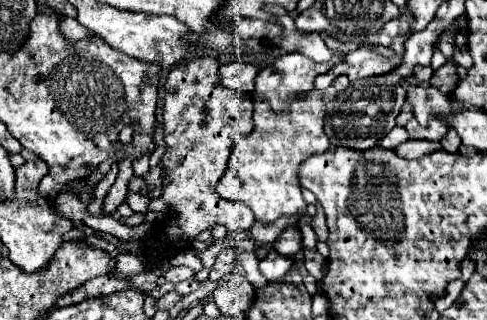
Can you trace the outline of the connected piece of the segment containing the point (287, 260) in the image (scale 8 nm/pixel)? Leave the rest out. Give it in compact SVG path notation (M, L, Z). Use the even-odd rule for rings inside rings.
M271 249L271 251L267 253L267 257L259 261L259 271L261 271L269 281L275 281L275 279L283 277L283 275L289 271L291 263L293 263L291 257L283 257L283 255L279 255L277 251Z

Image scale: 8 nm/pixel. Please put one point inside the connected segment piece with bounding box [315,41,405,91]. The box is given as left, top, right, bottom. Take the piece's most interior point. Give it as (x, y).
(361, 63)

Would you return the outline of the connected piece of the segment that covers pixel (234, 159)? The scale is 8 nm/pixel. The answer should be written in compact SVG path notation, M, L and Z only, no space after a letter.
M307 93L307 97L303 97L303 101L295 101L295 105L291 105L291 109L287 109L287 113L271 113L271 109L267 109L267 105L255 105L253 111L253 131L235 141L233 145L233 153L227 165L227 173L219 179L217 183L217 193L227 199L227 201L243 201L255 215L255 221L259 223L273 223L279 217L293 217L299 215L307 209L307 203L301 195L301 185L299 185L299 165L315 153L325 153L327 149L331 149L331 141L325 135L323 127L325 127L325 101L317 99L315 93Z

